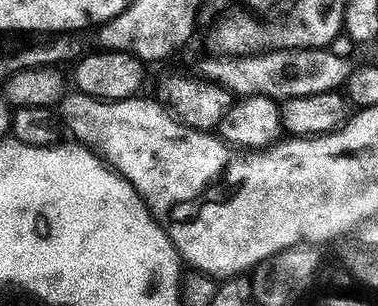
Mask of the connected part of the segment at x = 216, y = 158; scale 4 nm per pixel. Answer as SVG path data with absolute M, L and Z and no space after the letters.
M83 92L77 94L69 93L62 103L62 122L65 127L72 129L72 134L77 143L83 144L93 151L99 152L106 162L111 158L116 158L116 163L124 166L152 198L156 198L155 203L162 207L169 205L172 198L190 199L199 193L200 188L214 176L216 172L222 170L226 162L226 152L233 150L223 138L207 130L196 130L194 127L186 126L176 117L176 115L162 107L156 102L143 102L143 97L137 96L129 98L126 102L109 102L99 98L91 98Z

